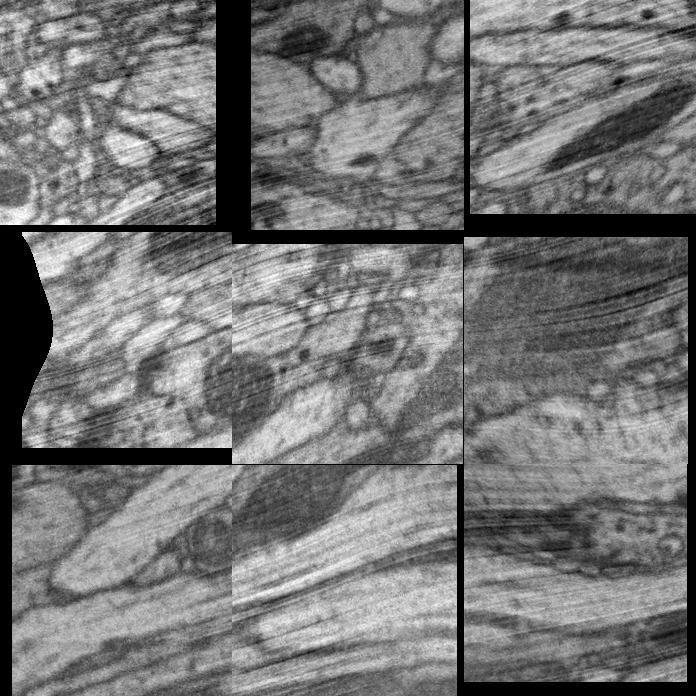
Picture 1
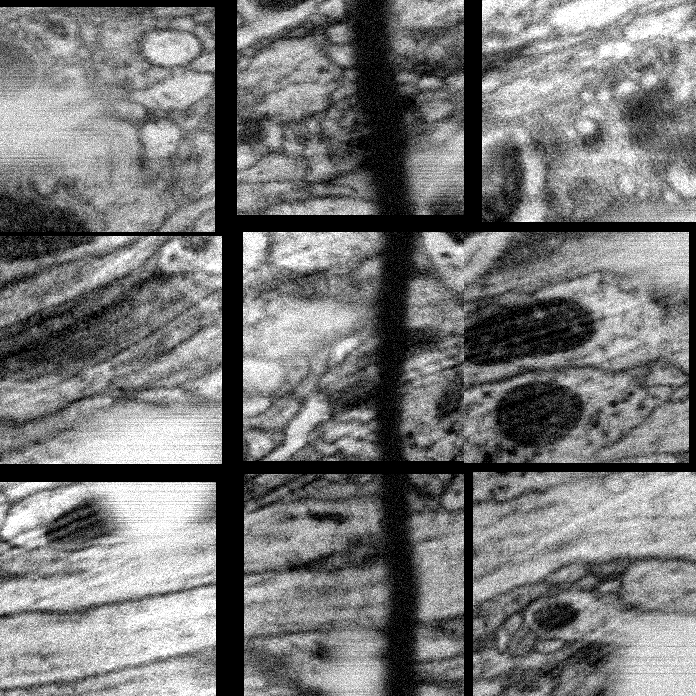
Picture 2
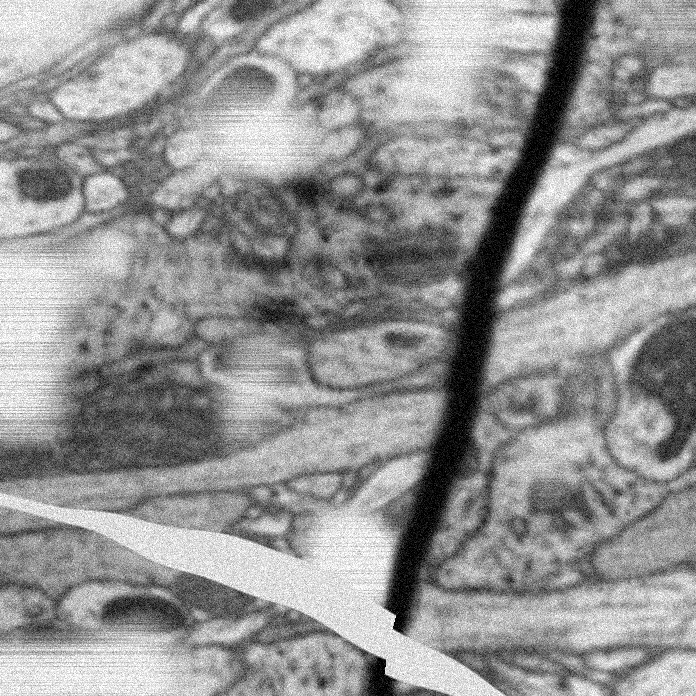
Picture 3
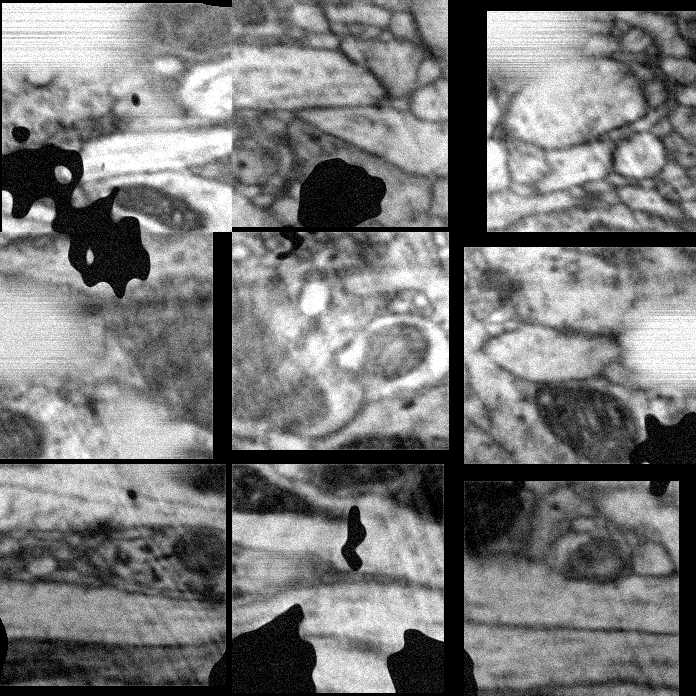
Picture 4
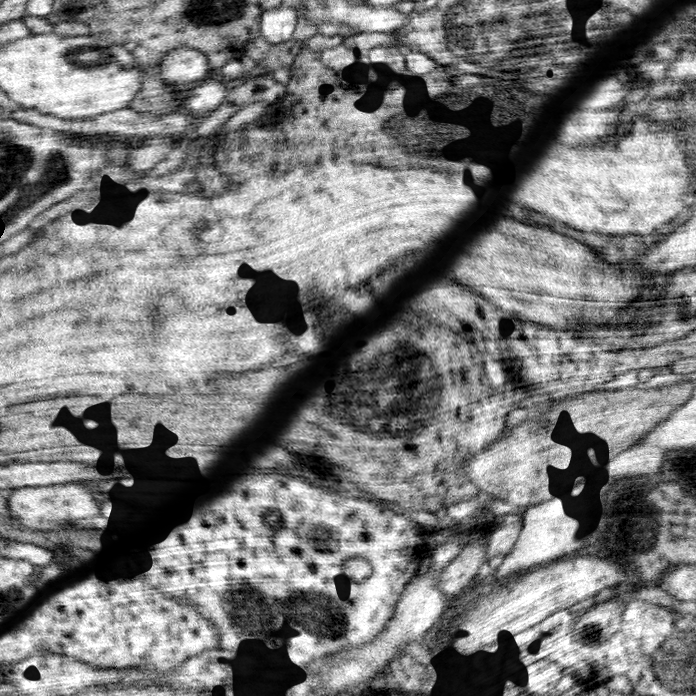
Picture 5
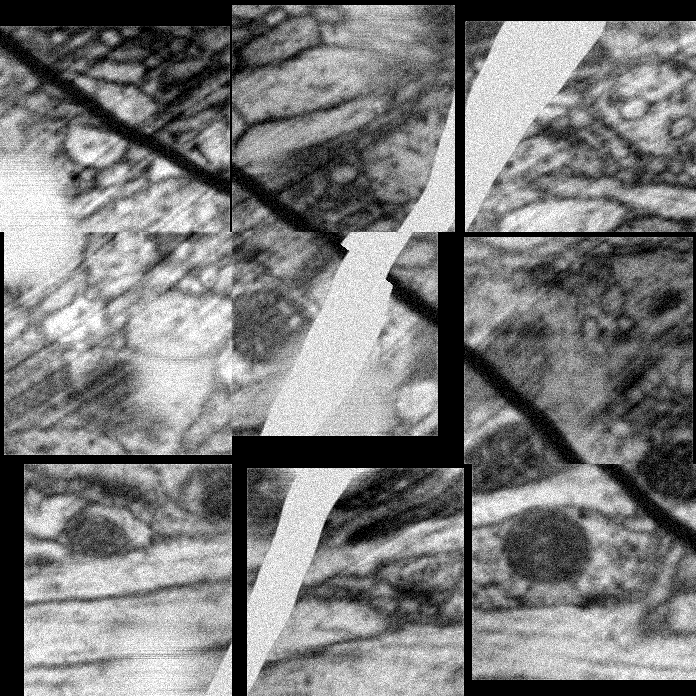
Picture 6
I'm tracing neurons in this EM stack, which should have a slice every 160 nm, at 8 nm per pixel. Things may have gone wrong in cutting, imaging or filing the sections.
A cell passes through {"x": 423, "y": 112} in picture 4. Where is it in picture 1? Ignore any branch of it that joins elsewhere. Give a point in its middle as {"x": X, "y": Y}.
{"x": 339, "y": 76}

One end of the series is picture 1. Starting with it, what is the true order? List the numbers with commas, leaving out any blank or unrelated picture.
1, 4, 6, 2, 3, 5

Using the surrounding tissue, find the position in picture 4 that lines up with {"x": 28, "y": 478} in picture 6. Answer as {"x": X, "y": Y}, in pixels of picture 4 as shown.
{"x": 661, "y": 513}

